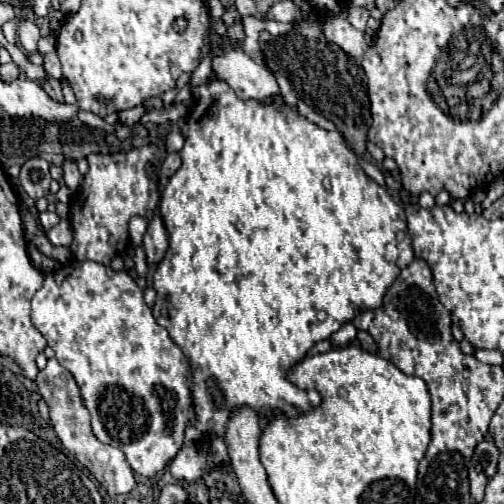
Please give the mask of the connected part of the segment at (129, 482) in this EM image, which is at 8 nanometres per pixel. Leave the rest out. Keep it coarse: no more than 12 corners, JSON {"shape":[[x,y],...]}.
{"shape":[[57,359],[35,379],[63,447],[107,495],[135,489],[121,449],[91,431],[73,375]]}

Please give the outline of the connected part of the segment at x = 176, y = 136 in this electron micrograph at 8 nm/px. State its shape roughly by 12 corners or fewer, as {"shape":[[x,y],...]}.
{"shape":[[171,131],[165,145],[167,151],[181,151],[185,135],[181,131]]}

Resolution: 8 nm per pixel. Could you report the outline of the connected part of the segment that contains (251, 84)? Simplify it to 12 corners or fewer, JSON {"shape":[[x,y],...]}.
{"shape":[[225,49],[213,69],[239,99],[281,97],[267,67]]}

